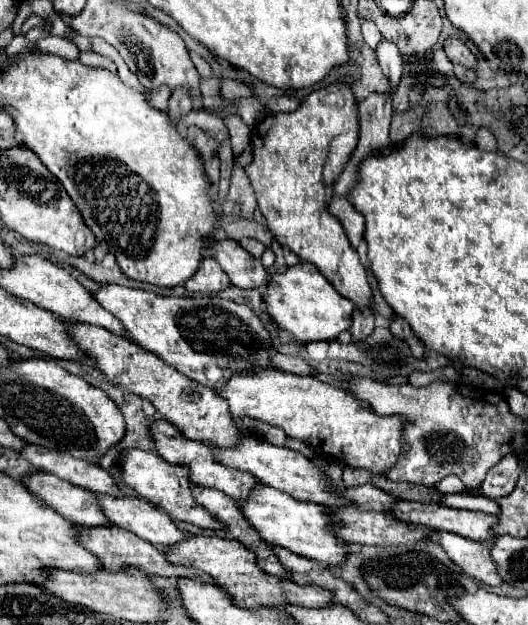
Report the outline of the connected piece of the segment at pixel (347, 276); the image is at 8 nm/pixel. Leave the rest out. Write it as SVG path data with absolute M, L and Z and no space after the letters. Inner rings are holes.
M333 83L307 95L297 111L271 113L257 123L251 135L253 161L245 167L245 175L251 181L259 211L265 217L267 227L275 237L275 241L287 247L291 253L295 253L299 261L313 263L325 275L325 279L333 283L339 295L353 301L353 305L359 311L365 311L369 307L375 309L373 289L369 285L367 271L361 265L357 251L353 251L353 247L349 245L343 227L327 211L333 193L333 183L341 173L341 169L345 167L345 163L351 159L353 151L357 149L357 141L359 141L359 113L357 113L355 95L349 85Z

